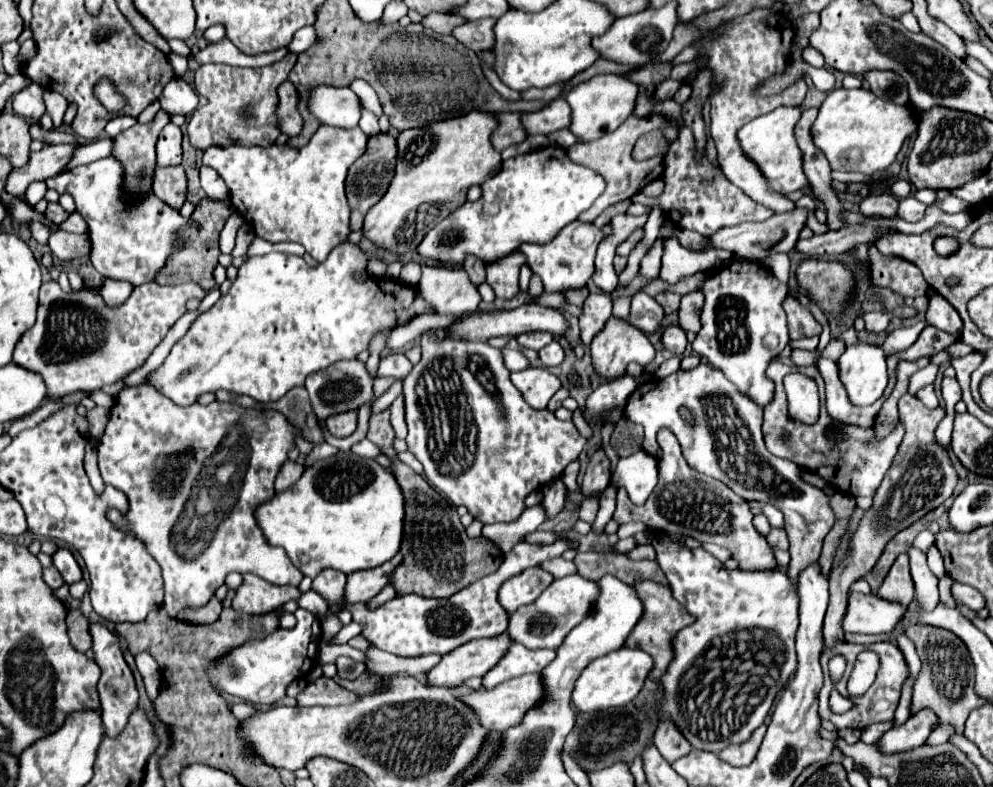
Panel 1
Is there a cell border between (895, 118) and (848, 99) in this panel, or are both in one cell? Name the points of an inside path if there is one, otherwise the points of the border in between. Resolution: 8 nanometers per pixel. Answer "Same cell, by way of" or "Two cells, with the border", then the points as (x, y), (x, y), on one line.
Same cell, by way of (872, 112)

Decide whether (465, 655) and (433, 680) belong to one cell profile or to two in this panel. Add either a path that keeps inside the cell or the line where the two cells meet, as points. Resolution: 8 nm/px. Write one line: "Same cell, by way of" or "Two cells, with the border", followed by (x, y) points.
Same cell, by way of (448, 669)

